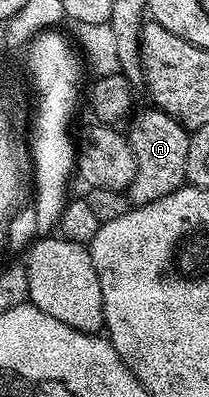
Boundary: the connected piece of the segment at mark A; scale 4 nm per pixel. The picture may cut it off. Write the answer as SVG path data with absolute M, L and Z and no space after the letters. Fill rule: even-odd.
M156 109L148 110L138 110L128 124L130 127L127 127L131 153L135 153L135 181L131 181L127 192L133 207L159 201L159 197L167 197L187 183L185 169L190 132L181 124L180 119Z

